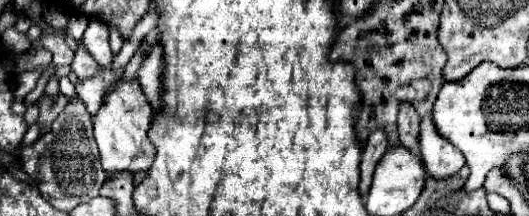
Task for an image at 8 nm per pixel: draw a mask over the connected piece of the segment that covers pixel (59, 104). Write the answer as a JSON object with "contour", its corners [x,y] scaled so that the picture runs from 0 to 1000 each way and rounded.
{"contour":[[[113,435],[110,454],[106,454],[106,472],[102,463],[95,463],[91,444],[79,444],[76,454],[76,546],[72,546],[72,583],[79,593],[79,620],[87,620],[91,611],[91,583],[98,574],[98,556],[106,556],[106,537],[125,500],[125,481],[129,481],[129,454],[121,444],[121,435]]]}

